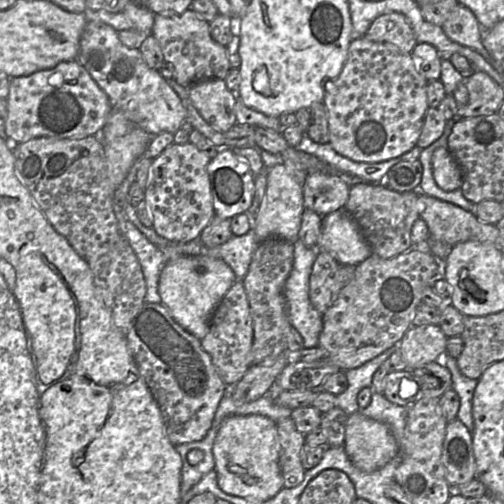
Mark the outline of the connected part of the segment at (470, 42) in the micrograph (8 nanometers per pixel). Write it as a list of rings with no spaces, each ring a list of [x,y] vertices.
[[[457,5],[441,28],[449,39],[474,49],[491,64],[491,56],[481,42],[481,26],[469,8]]]

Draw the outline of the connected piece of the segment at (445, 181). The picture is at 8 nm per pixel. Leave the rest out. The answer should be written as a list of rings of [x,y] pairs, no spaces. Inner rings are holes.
[[[437,148],[432,154],[431,165],[433,178],[439,188],[444,191],[461,188],[461,169],[448,148]]]

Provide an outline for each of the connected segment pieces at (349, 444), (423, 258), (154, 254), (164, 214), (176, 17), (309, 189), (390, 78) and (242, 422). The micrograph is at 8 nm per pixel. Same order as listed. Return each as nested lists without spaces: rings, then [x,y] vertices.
[[[360,410],[348,417],[344,447],[351,462],[366,473],[382,468],[398,453],[397,442],[390,428],[383,422],[365,416]]]
[[[409,249],[392,258],[371,254],[356,266],[353,279],[339,292],[335,302],[322,315],[323,328],[318,346],[327,351],[327,357],[340,369],[357,368],[387,349],[397,346],[406,331],[412,326],[416,308],[422,302],[423,291],[438,279],[438,260],[431,252]]]
[[[126,220],[124,224],[124,237],[133,248],[144,274],[146,282],[145,302],[161,303],[159,278],[167,261],[164,253],[129,220]]]
[[[190,142],[172,143],[152,160],[144,200],[153,219],[153,229],[161,237],[176,243],[200,239],[202,231],[215,215],[206,171],[210,160]]]
[[[192,9],[183,13],[160,12],[155,14],[151,34],[158,41],[164,62],[174,66],[174,80],[190,87],[203,80],[225,80],[231,66],[226,47],[216,43],[210,35],[209,23]]]
[[[311,173],[302,186],[305,209],[325,216],[344,208],[350,187],[337,176],[323,173]]]
[[[365,36],[352,40],[348,48],[347,59],[339,75],[325,85],[325,96],[323,103],[327,109],[329,143],[333,149],[340,155],[357,162],[378,163],[398,157],[417,145],[419,136],[424,124],[426,111],[428,110],[428,101],[426,88],[429,81],[421,76],[412,60],[411,53],[402,52],[396,45],[389,42],[375,42],[368,40]]]
[[[252,414],[226,417],[215,438],[213,456],[218,485],[228,494],[250,501],[266,501],[284,487],[277,425],[267,416]]]

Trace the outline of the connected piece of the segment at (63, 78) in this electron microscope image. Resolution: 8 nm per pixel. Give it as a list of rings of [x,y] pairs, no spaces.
[[[75,59],[28,76],[10,78],[6,100],[8,111],[4,123],[11,145],[43,136],[79,139],[99,135],[113,111],[107,94]]]

